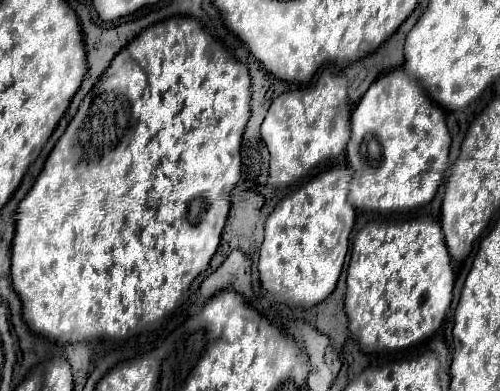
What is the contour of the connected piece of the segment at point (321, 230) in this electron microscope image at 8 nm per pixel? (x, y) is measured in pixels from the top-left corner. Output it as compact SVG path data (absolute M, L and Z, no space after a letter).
M333 167L279 201L267 217L265 239L259 251L259 279L275 301L315 307L333 293L355 223L355 209L347 201L349 181L349 167Z

